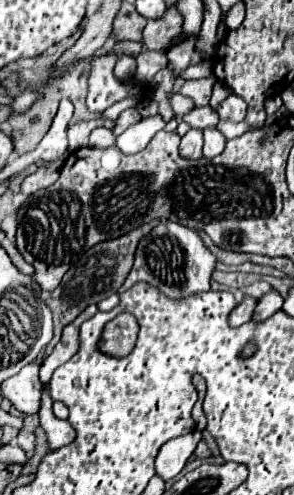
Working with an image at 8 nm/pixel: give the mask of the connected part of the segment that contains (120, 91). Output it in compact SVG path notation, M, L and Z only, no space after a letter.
M114 54L96 58L92 62L92 72L88 78L90 92L86 98L90 112L104 112L114 102L118 102L130 94L142 94L140 86L132 86L132 82L120 82L114 78L114 64L116 64Z

